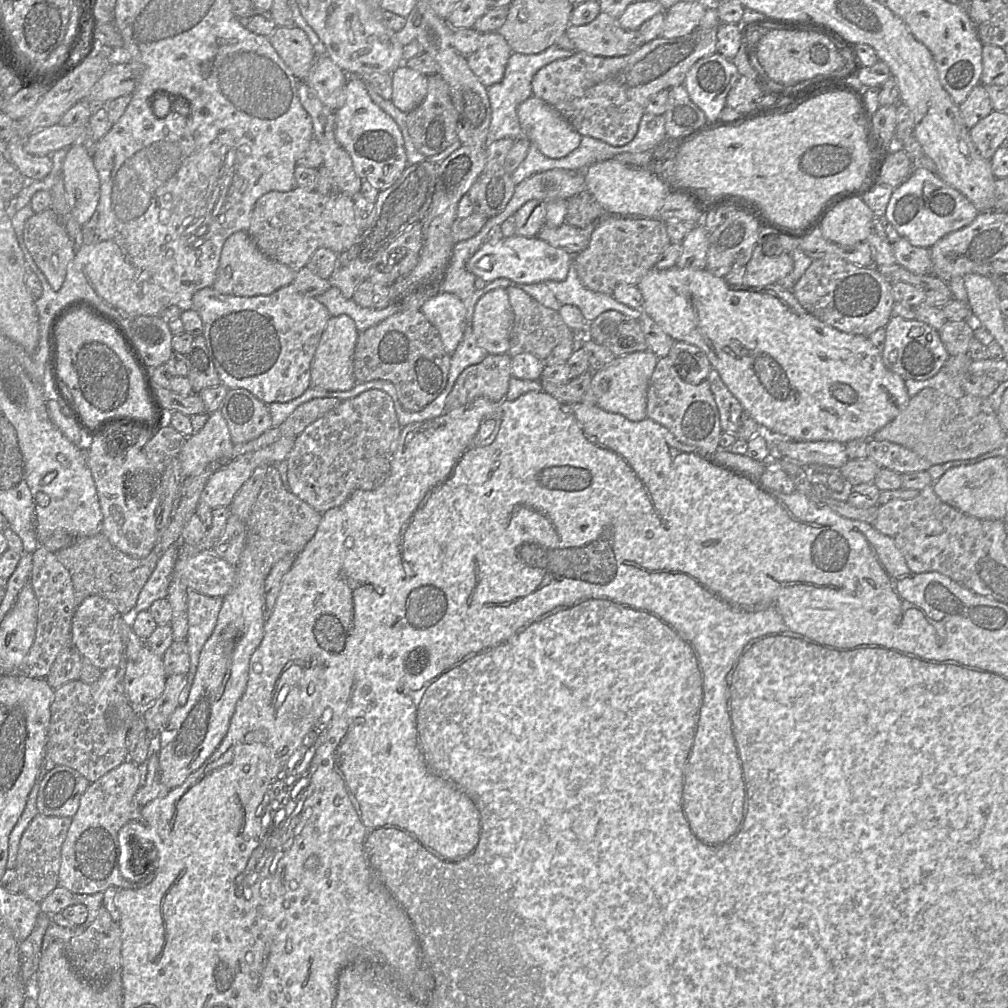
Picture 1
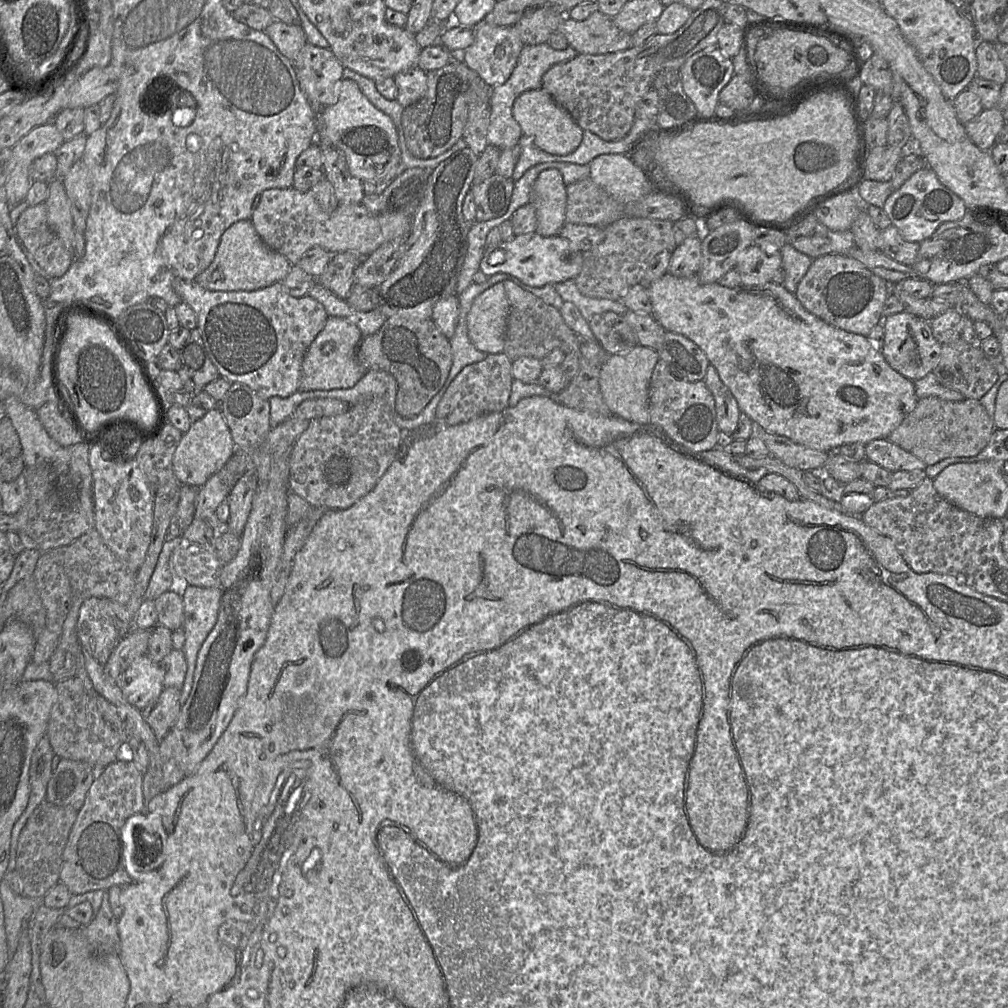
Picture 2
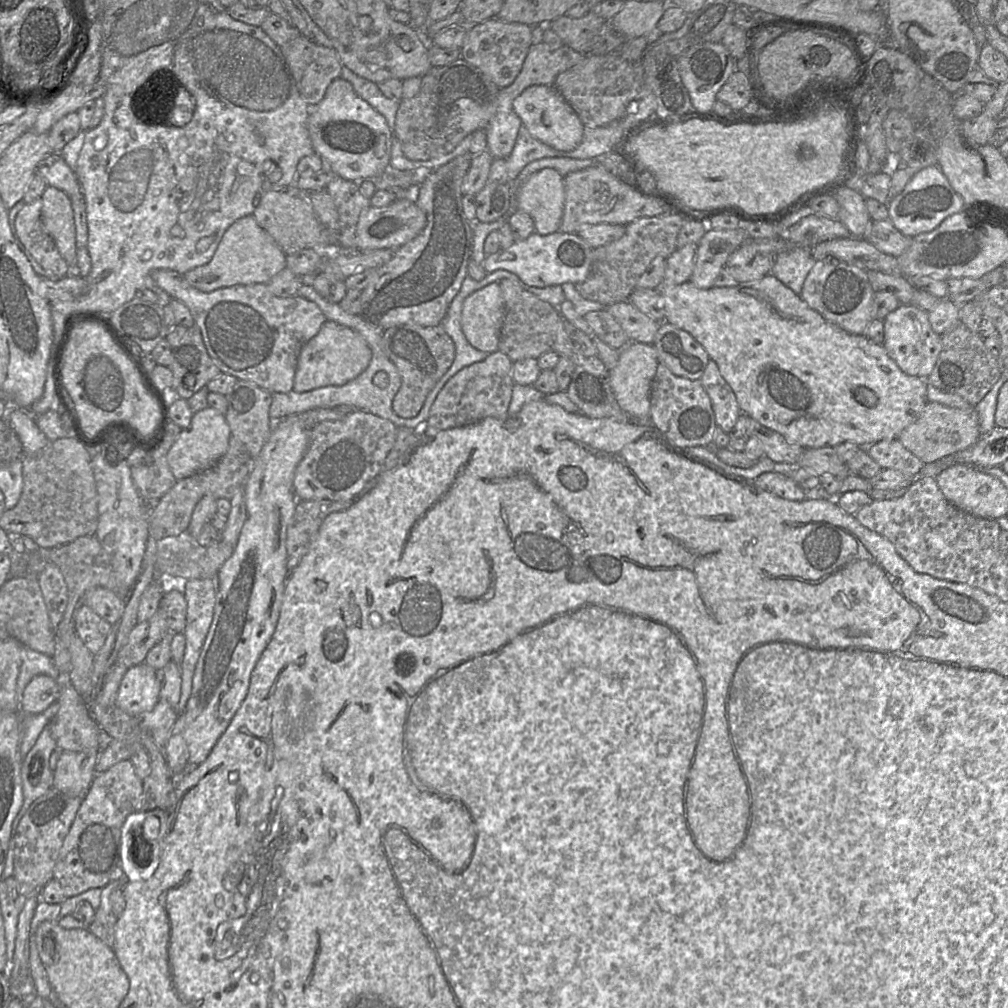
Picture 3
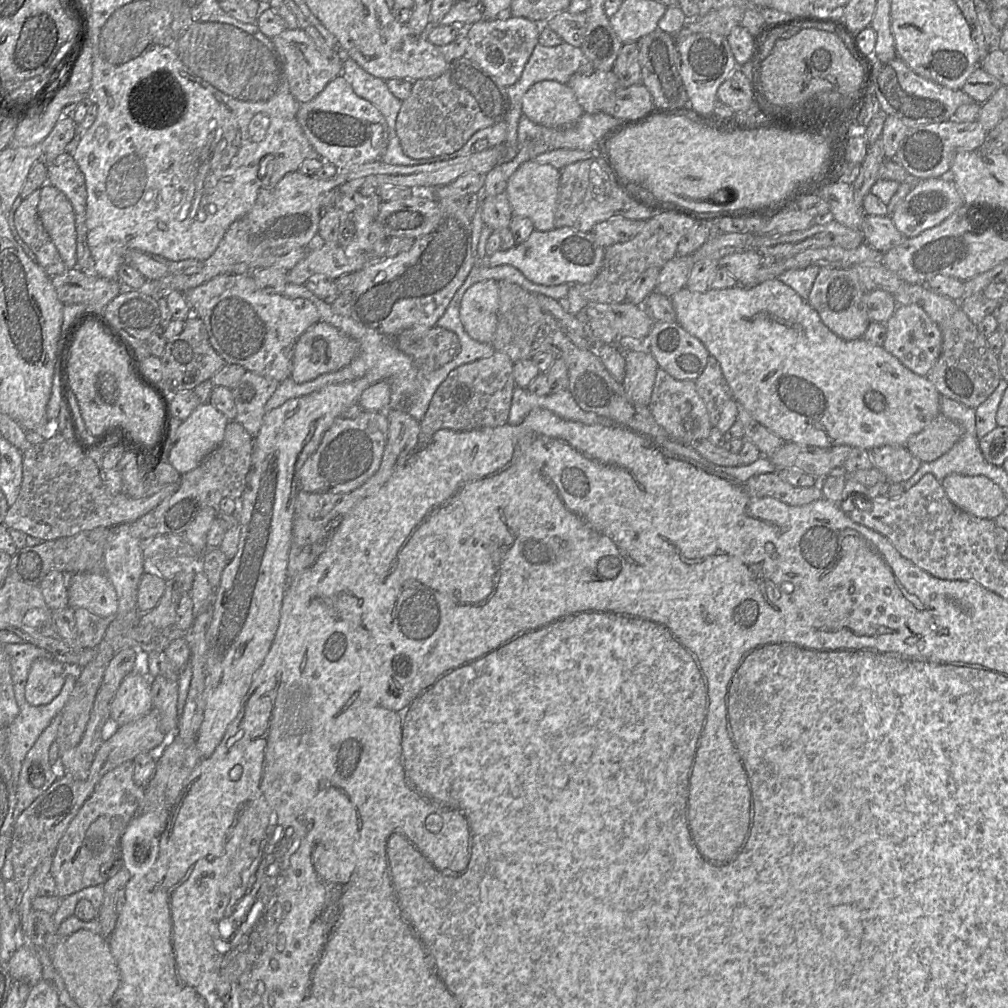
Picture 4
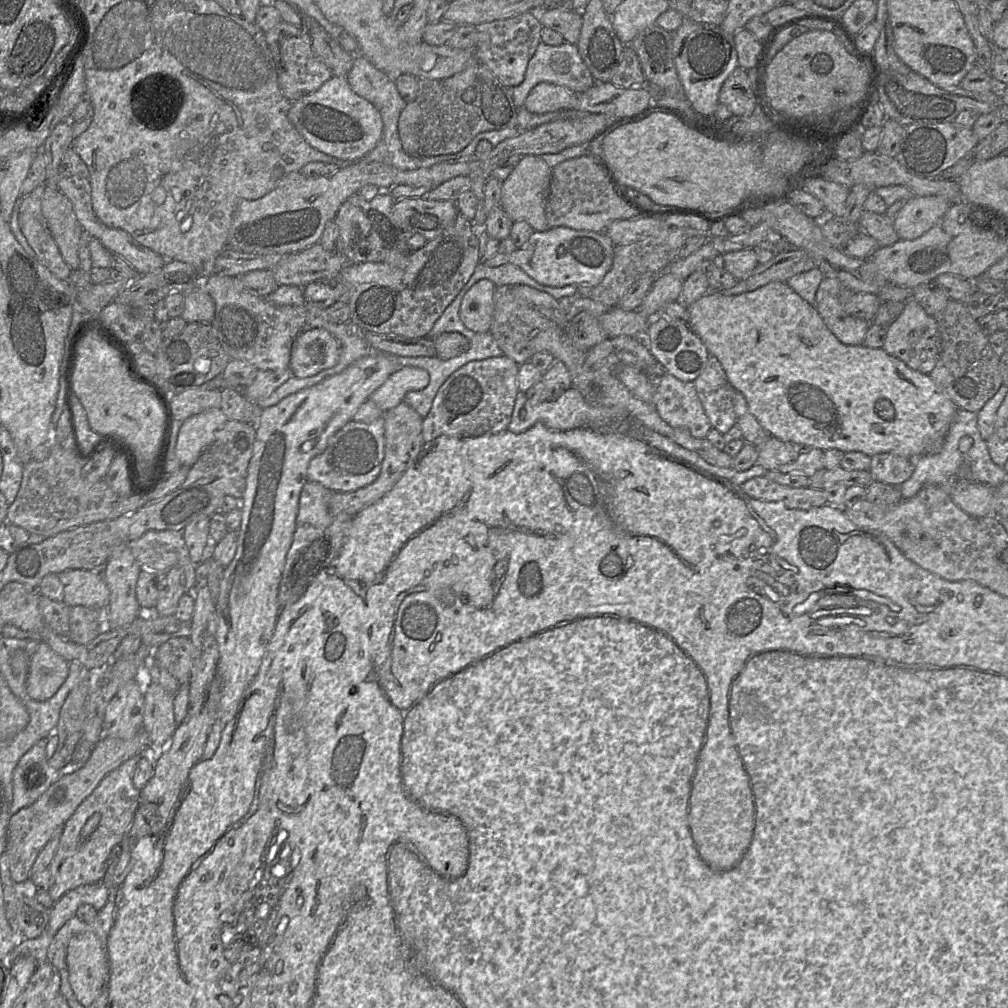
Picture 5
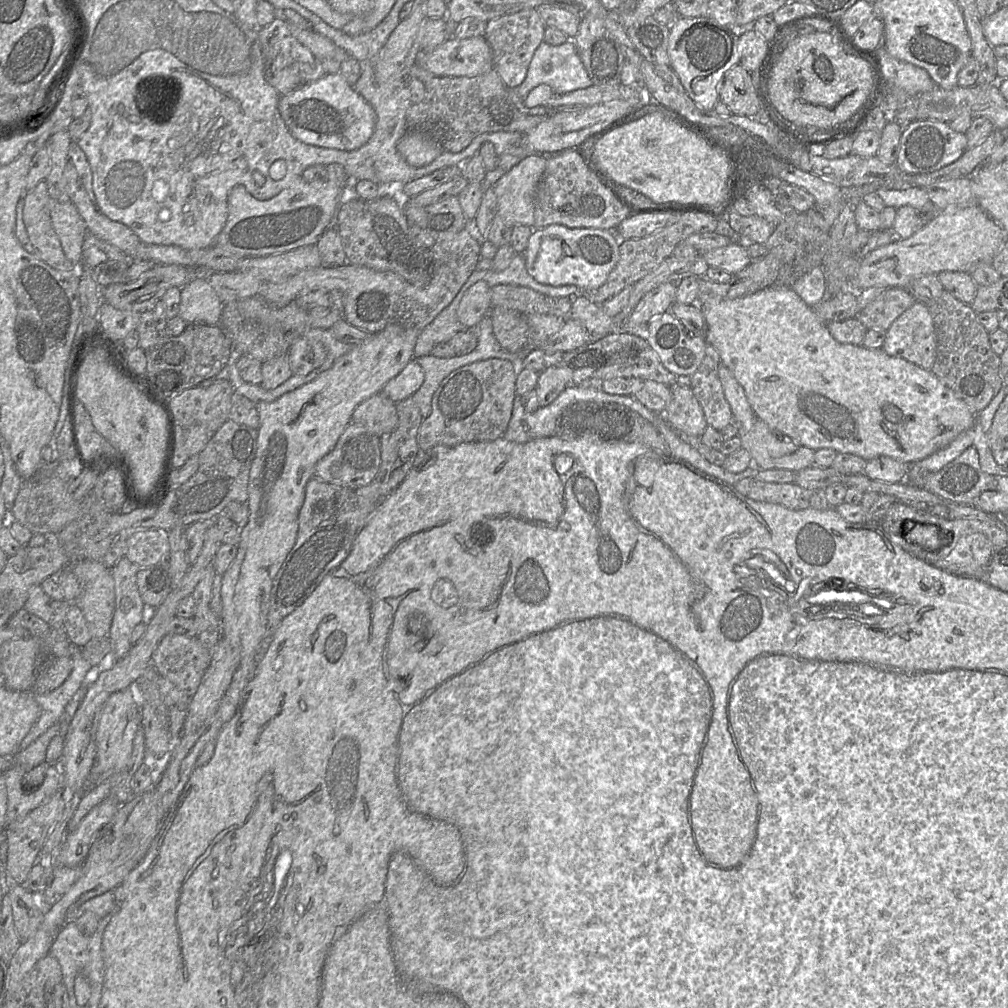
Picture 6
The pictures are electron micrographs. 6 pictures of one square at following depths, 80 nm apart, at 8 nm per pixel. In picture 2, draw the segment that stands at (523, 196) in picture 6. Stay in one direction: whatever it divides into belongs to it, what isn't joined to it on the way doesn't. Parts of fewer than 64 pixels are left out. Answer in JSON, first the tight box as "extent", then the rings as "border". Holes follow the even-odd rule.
{"extent":[532,169,567,235],"border":[[[546,169],[536,179],[532,200],[538,220],[537,233],[557,235],[565,224],[567,189],[557,169]]]}

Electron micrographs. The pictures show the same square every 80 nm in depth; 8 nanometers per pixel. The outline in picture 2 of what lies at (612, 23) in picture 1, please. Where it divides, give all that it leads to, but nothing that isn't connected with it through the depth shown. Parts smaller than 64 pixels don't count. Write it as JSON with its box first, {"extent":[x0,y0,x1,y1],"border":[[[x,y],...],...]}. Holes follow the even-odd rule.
{"extent":[556,11,632,54],"border":[[[599,11],[582,21],[566,16],[556,32],[562,34],[578,54],[609,54],[632,47],[631,34],[619,29],[613,18]]]}

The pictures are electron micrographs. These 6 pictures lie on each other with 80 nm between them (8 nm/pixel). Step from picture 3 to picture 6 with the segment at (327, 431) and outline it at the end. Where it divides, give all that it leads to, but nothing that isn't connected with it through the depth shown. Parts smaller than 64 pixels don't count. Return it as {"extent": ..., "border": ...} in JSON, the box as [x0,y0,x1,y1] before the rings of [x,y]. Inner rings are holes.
{"extent":[314,423,380,489],"border":[[[350,423],[339,436],[334,448],[317,462],[314,478],[344,488],[358,489],[373,481],[380,463],[380,437],[362,426]]]}

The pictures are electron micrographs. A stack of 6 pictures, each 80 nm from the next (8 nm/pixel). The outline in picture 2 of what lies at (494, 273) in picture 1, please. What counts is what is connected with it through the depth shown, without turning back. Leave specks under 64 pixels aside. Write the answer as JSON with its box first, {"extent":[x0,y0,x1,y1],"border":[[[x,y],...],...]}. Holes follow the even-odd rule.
{"extent":[479,232,582,287],"border":[[[536,232],[514,236],[511,240],[486,248],[479,270],[487,277],[505,273],[518,278],[526,285],[543,287],[547,284],[558,284],[575,279],[581,271],[582,263],[582,252],[572,247],[567,239],[558,234],[547,237]]]}

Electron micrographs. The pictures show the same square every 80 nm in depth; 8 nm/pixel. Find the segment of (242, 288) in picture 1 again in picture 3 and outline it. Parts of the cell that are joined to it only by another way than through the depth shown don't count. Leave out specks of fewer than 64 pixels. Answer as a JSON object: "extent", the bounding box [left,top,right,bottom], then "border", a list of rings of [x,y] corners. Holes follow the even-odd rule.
{"extent":[185,214,286,292],"border":[[[253,214],[236,220],[225,231],[212,259],[185,274],[185,280],[203,292],[234,285],[267,284],[273,276],[286,268],[286,256],[274,239],[262,229]]]}

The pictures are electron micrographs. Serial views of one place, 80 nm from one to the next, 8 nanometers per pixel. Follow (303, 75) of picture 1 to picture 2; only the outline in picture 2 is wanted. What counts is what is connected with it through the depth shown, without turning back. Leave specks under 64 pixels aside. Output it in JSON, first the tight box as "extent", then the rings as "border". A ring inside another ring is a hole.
{"extent":[264,20,308,61],"border":[[[274,20],[264,31],[277,49],[289,60],[294,61],[300,50],[308,42],[299,24],[287,25]]]}

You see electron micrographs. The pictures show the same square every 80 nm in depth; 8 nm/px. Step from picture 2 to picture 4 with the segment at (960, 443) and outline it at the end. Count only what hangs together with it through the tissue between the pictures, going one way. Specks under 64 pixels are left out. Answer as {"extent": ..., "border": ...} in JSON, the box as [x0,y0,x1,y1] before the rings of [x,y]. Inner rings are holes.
{"extent":[905,413,963,462],"border":[[[939,413],[920,432],[912,435],[905,447],[921,462],[931,462],[948,452],[963,433],[961,425]]]}

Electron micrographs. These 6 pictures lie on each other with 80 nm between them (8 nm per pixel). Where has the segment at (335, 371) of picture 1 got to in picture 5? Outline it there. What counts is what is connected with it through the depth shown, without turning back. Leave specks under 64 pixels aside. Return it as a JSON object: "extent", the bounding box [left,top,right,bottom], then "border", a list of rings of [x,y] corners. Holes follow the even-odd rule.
{"extent":[290,328,340,376],"border":[[[305,328],[294,340],[290,354],[291,375],[314,376],[334,367],[340,357],[339,340],[323,328]]]}

